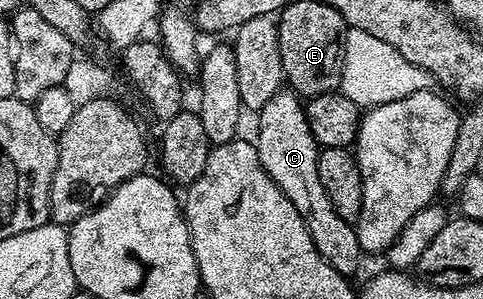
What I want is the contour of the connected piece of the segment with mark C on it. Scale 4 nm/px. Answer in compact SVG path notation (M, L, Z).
M280 91L257 111L259 117L259 134L253 137L253 144L259 150L261 167L285 191L285 199L297 207L297 215L305 219L305 227L309 227L309 235L313 239L313 247L338 273L352 275L359 269L359 260L365 257L361 243L357 243L355 226L352 222L341 219L337 211L333 211L333 203L325 195L325 187L321 187L321 179L317 175L317 159L321 146L315 142L313 131L307 122L307 110L304 102L294 92Z

